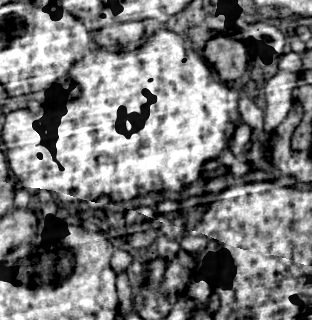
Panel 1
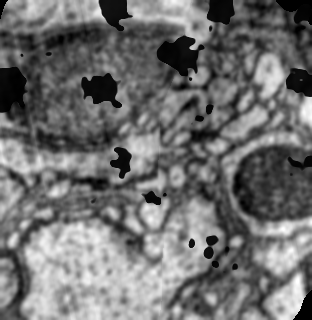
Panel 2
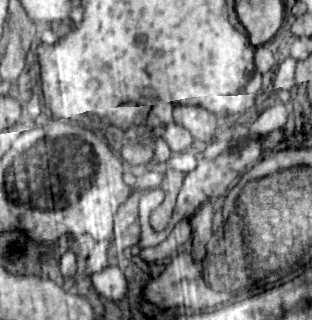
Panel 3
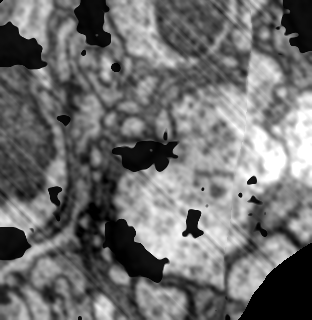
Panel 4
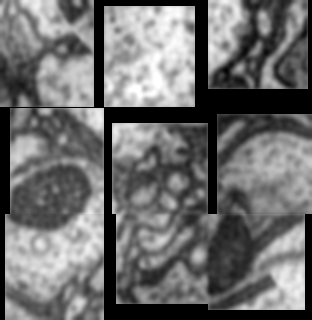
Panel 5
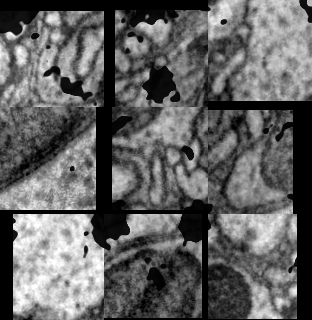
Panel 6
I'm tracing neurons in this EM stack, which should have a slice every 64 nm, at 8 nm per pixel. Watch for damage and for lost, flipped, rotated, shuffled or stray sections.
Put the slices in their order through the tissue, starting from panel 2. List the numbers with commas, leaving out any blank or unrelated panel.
2, 6, 3, 4, 5, 1

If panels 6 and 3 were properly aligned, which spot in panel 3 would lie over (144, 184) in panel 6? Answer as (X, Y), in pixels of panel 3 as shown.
(55, 263)

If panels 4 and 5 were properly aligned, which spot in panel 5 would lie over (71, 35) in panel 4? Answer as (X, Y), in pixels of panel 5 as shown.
(152, 252)

